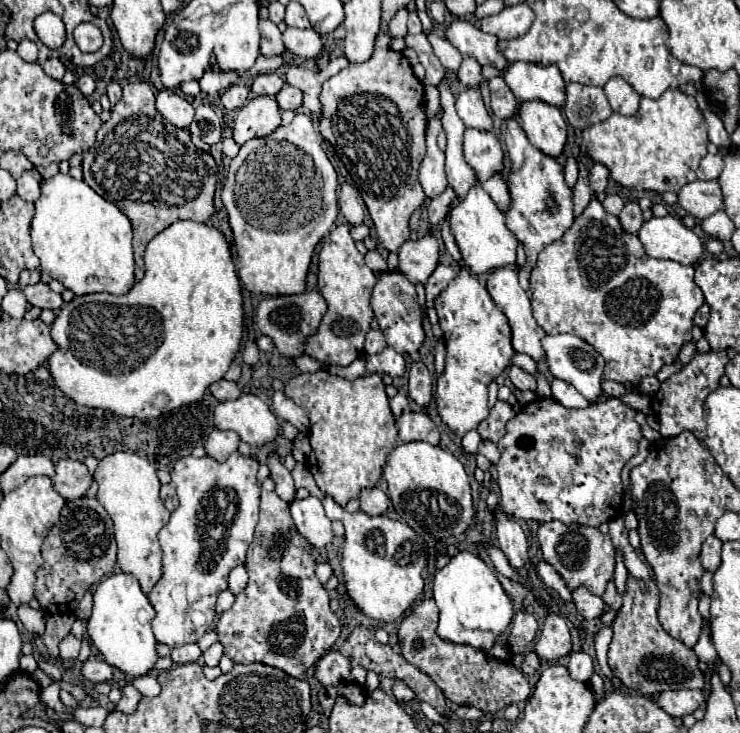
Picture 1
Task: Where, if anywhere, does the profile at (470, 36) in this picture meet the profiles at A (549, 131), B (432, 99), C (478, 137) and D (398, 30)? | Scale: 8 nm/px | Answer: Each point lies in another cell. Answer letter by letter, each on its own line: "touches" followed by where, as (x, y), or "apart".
A: apart
B: apart
C: apart
D: apart

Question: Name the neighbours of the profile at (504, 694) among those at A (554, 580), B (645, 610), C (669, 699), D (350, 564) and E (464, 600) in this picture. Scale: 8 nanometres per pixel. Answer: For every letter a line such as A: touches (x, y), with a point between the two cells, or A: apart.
A: apart
B: apart
C: apart
D: touches (409, 609)
E: touches (447, 639)

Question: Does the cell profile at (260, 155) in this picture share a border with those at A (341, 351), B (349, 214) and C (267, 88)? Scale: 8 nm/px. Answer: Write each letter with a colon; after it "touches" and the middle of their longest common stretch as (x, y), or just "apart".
A: touches (329, 231)
B: touches (337, 205)
C: apart

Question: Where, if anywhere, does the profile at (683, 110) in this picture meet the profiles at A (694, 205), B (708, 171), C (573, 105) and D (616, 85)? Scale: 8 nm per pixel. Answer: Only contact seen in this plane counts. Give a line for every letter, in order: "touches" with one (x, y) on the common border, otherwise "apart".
A: touches (686, 183)
B: touches (698, 166)
C: touches (598, 122)
D: touches (633, 113)

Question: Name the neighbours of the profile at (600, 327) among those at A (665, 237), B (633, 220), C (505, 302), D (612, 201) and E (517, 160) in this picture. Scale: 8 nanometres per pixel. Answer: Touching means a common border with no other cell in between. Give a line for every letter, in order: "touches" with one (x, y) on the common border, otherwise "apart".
A: touches (660, 258)
B: touches (624, 229)
C: touches (535, 319)
D: touches (606, 210)
E: touches (544, 248)

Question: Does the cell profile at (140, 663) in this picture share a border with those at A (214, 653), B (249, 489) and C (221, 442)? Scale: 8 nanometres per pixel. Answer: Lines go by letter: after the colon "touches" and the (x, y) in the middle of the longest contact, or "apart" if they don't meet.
A: apart
B: touches (152, 619)
C: apart

